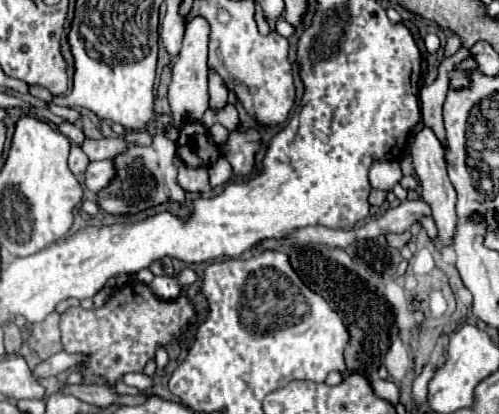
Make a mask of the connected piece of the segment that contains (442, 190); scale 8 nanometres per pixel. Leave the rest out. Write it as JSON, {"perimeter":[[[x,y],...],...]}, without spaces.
{"perimeter":[[[423,127],[419,133],[415,133],[413,141],[411,141],[411,147],[409,147],[409,153],[413,157],[413,167],[415,167],[415,173],[417,173],[417,179],[423,187],[423,193],[421,197],[431,205],[433,209],[433,219],[437,223],[437,229],[439,229],[439,239],[435,241],[435,245],[441,249],[445,245],[451,245],[451,237],[455,233],[455,225],[457,225],[457,213],[455,213],[455,201],[457,201],[457,193],[455,193],[455,187],[451,185],[449,181],[449,175],[447,175],[447,161],[445,161],[445,151],[439,143],[439,139],[435,137],[435,133],[429,129],[429,127]]]}

